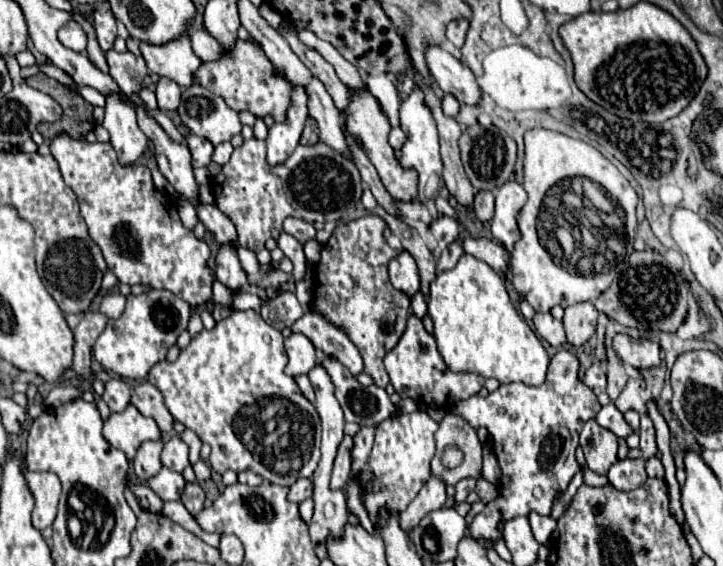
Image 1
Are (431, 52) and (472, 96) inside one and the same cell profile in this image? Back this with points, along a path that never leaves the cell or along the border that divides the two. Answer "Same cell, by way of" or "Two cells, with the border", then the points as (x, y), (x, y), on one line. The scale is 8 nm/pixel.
Same cell, by way of (454, 70)

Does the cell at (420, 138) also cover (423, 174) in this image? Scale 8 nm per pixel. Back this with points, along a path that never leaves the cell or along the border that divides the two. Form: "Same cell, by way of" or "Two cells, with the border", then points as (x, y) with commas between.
Same cell, by way of (425, 156)

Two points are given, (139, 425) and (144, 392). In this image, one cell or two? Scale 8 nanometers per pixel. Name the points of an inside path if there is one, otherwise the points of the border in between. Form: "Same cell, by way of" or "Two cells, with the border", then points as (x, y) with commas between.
Two cells, with the border (131, 403), (134, 406), (136, 406), (136, 408), (144, 416), (153, 418), (156, 421), (158, 428), (161, 430), (161, 433), (165, 435)

